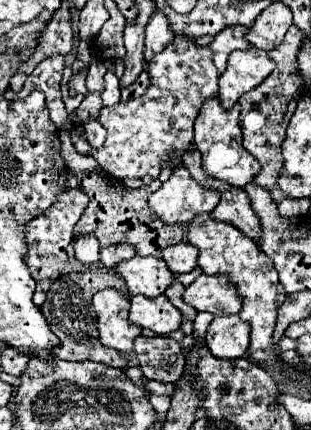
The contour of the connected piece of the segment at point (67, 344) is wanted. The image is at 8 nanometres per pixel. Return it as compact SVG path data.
M89 268L87 272L81 274L67 274L61 276L59 280L53 282L51 290L47 292L47 300L41 306L41 312L49 324L49 328L55 332L55 336L61 340L61 348L57 348L55 356L61 360L71 360L71 362L83 362L83 360L93 360L107 364L111 368L127 370L127 358L111 348L105 348L99 340L99 330L97 330L97 314L93 312L91 298L95 292L101 288L117 288L121 292L125 290L125 280L113 270L113 268Z

